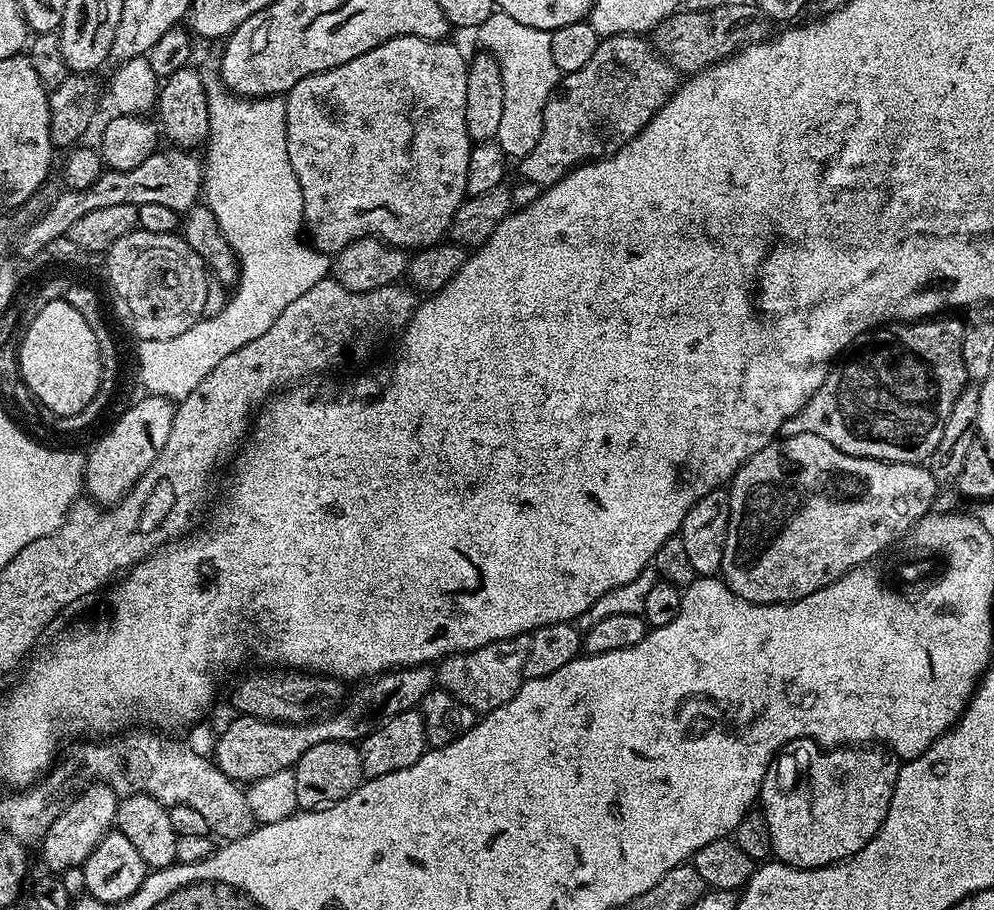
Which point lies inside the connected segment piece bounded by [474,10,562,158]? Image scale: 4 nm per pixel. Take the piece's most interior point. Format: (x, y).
(529, 77)

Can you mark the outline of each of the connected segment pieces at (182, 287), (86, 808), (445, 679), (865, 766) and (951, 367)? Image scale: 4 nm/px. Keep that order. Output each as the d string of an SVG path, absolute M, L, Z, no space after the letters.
M137 230L126 234L126 238L118 238L111 247L111 273L106 280L113 283L116 288L116 303L119 305L119 311L123 313L124 320L132 325L141 336L147 336L149 340L169 340L170 338L178 338L178 334L186 334L186 330L190 330L190 326L194 326L205 315L204 307L208 304L208 280L210 284L210 272L206 267L204 260L198 253L185 242L183 235L180 234L150 234L143 230Z
M93 782L82 789L54 818L50 830L46 830L44 839L39 841L40 856L49 873L69 872L72 868L81 867L86 858L98 846L104 835L113 831L116 822L116 805L118 797L109 784Z
M531 635L515 636L498 642L490 642L478 650L456 652L439 661L436 673L436 684L450 693L458 702L470 706L477 712L493 712L498 706L506 706L514 694L518 694L520 685L526 677L526 654L530 654Z
M806 740L806 748L814 758L812 768L808 768L806 774L814 776L812 782L816 782L814 788L818 788L818 792L812 792L812 796L798 796L798 806L792 806L792 794L778 796L777 777L769 771L762 789L762 800L768 803L766 819L770 826L772 856L791 868L825 868L850 859L855 852L862 850L862 846L866 846L866 842L870 842L870 838L874 838L890 810L890 798L900 774L900 764L897 757L876 746L836 746L825 750L816 741Z
M941 314L927 320L893 322L865 332L829 367L828 376L818 386L814 398L784 423L785 436L818 434L830 446L858 458L885 460L891 464L924 464L931 461L946 418L954 410L958 394L969 383L966 362L962 362L964 321L952 314Z

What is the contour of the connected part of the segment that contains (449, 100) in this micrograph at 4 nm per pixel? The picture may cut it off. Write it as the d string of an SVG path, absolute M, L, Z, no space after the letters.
M399 36L366 54L358 54L342 66L334 66L325 72L315 72L294 86L286 94L286 150L290 154L290 166L298 178L304 203L304 226L307 239L317 252L335 254L347 244L373 236L392 244L395 248L419 250L441 243L448 236L458 206L468 196L466 190L466 166L470 166L470 154L474 141L466 130L466 74L468 60L454 45L439 40L423 40L417 36Z

